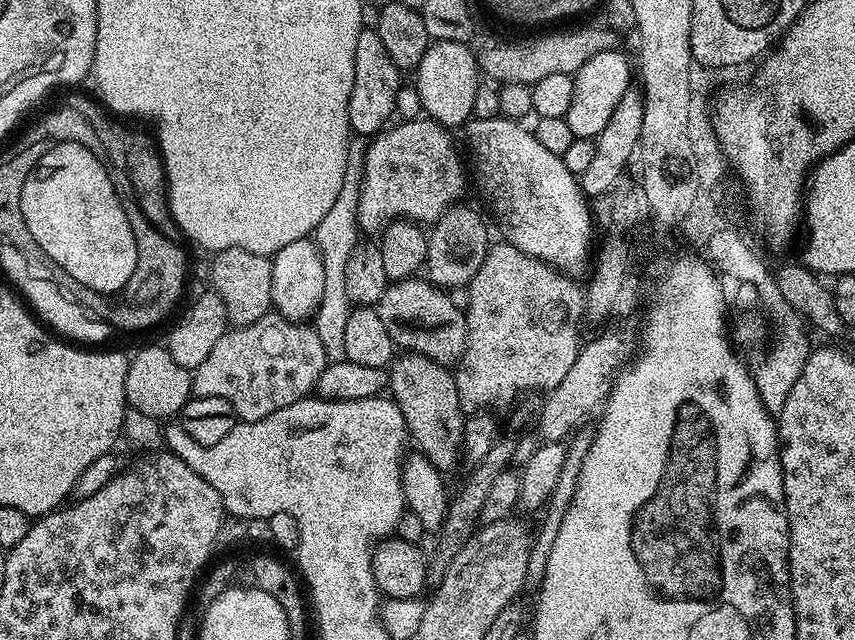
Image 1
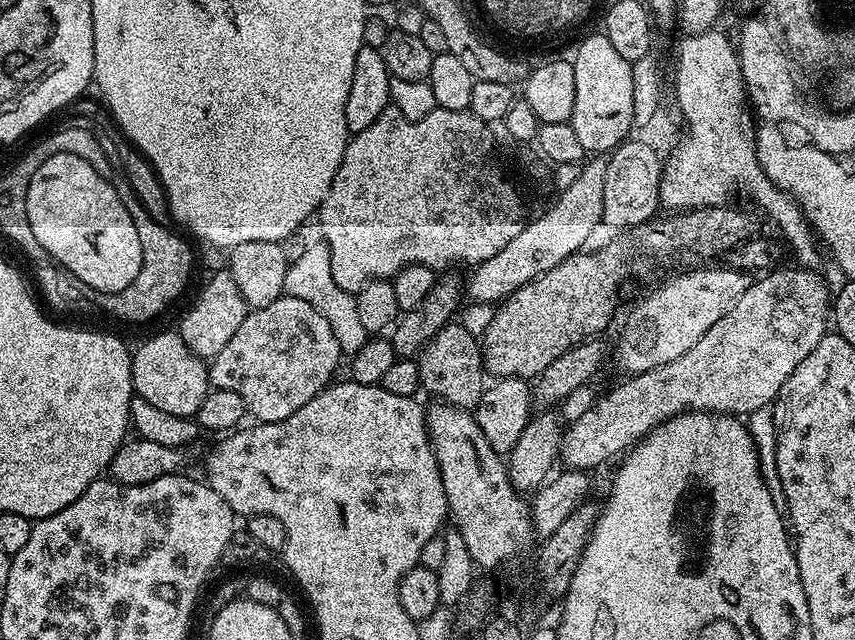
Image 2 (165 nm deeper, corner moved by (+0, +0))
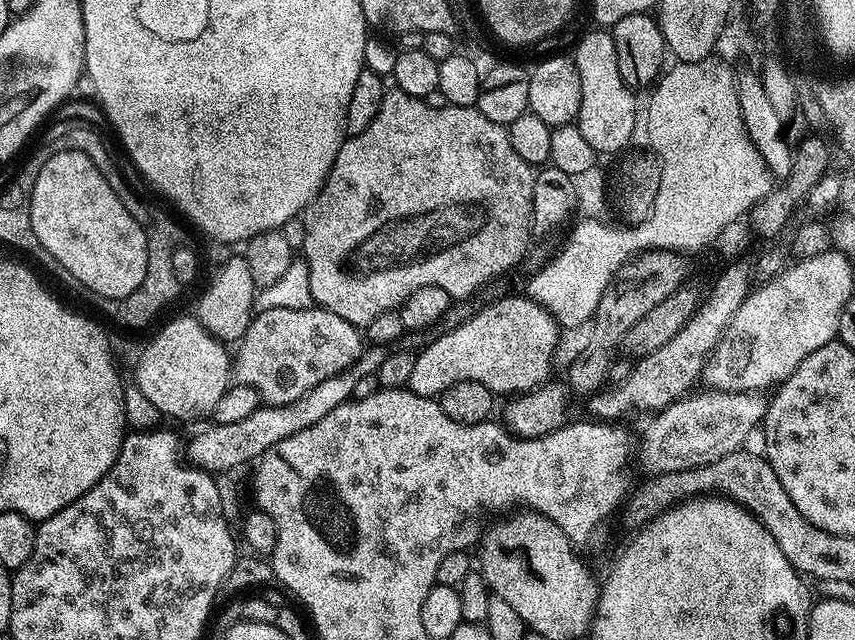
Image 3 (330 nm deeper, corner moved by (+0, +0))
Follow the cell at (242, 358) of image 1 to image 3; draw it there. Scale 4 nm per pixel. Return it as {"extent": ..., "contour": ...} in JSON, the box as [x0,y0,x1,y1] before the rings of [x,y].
{"extent":[234,306,366,405],"contour":[[[319,306],[310,308],[303,308],[302,310],[266,310],[265,312],[259,311],[253,315],[250,326],[246,330],[246,334],[240,341],[238,341],[237,352],[234,352],[234,376],[239,383],[246,386],[254,386],[254,390],[258,390],[261,401],[265,405],[271,404],[284,404],[294,402],[302,395],[306,394],[308,390],[314,389],[320,382],[324,382],[328,378],[338,375],[340,372],[345,372],[357,359],[359,359],[361,352],[366,348],[366,340],[362,335],[361,329],[357,325],[346,322],[346,318],[338,318],[338,314],[330,314],[330,310]]]}

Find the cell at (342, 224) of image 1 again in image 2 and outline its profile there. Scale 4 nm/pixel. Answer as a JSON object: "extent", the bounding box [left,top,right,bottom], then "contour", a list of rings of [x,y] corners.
{"extent":[284,238,369,354],"contour":[[[316,238],[313,244],[305,243],[301,247],[301,256],[289,263],[284,279],[284,295],[302,298],[302,302],[310,302],[310,306],[314,306],[314,310],[318,310],[318,314],[322,314],[322,318],[330,322],[330,330],[334,330],[334,338],[338,338],[341,353],[353,354],[366,343],[369,333],[360,321],[355,295],[342,290],[342,286],[334,282],[330,250],[323,239]]]}

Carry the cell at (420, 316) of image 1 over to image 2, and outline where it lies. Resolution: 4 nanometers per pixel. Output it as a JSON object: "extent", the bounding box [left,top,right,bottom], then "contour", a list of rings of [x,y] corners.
{"extent":[418,322,486,409],"contour":[[[449,322],[438,330],[418,353],[420,383],[433,392],[437,401],[453,404],[459,408],[475,409],[486,387],[486,369],[482,355],[482,344],[472,337],[468,328]]]}

